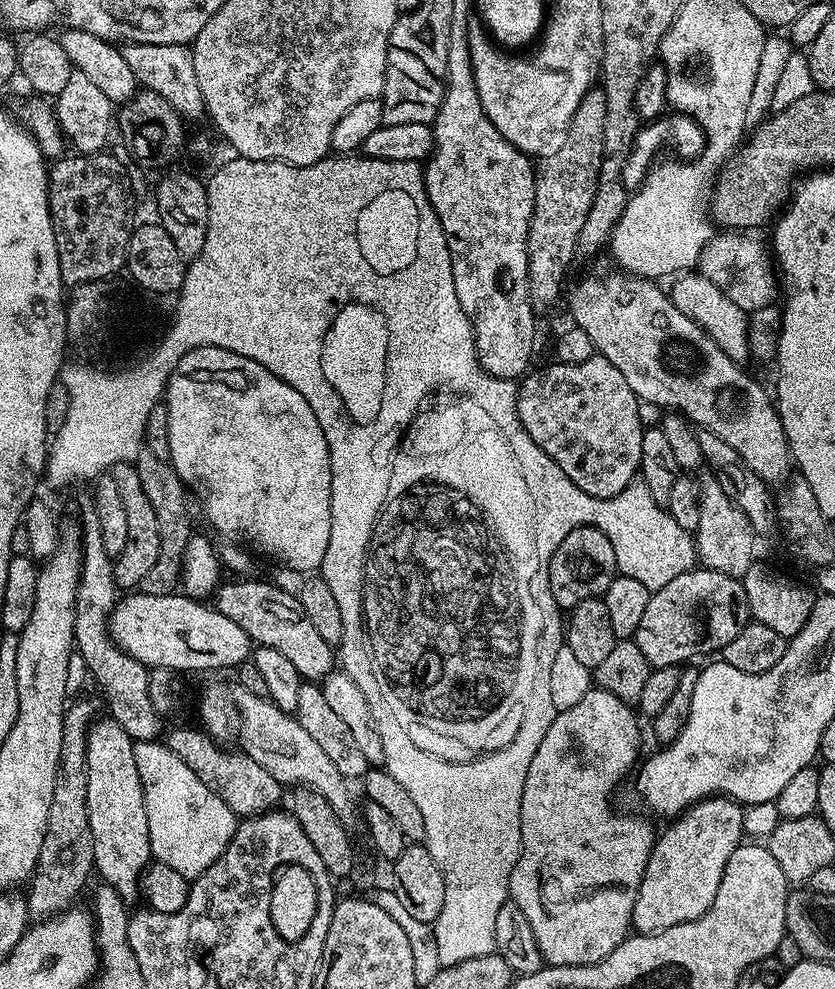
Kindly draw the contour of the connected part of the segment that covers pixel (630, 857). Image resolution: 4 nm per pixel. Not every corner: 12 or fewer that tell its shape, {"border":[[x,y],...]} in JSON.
{"border":[[593,686],[522,786],[508,895],[549,965],[630,935],[658,835],[612,809],[637,713]]}

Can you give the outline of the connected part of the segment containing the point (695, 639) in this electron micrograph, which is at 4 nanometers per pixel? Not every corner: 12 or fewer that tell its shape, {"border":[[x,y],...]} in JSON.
{"border":[[697,566],[655,589],[634,637],[653,668],[750,623],[742,579]]}

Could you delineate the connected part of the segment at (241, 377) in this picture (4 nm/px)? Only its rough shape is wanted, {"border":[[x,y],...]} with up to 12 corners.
{"border":[[190,350],[162,401],[208,520],[300,574],[330,450],[266,366]]}

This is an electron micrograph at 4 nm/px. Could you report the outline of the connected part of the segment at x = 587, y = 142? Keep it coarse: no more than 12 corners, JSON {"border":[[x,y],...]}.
{"border":[[606,94],[539,161],[532,307],[555,306],[600,177]]}

